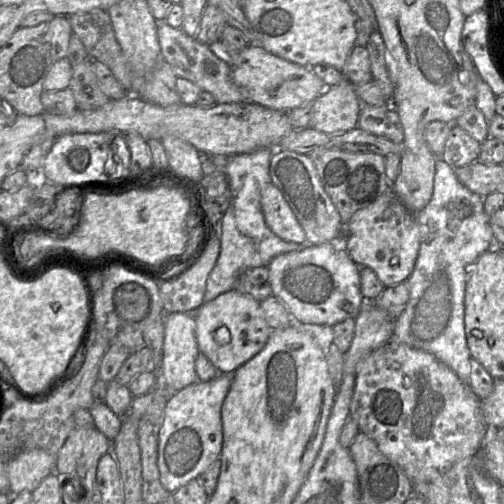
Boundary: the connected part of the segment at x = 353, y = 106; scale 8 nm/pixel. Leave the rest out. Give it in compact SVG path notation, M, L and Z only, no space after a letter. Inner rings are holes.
M344 78L334 86L327 86L323 93L312 103L311 127L326 133L343 133L358 126L358 118L362 109L355 86Z

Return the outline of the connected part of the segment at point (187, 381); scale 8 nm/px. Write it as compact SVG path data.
M194 313L165 314L162 383L178 392L197 382L195 361L199 352Z

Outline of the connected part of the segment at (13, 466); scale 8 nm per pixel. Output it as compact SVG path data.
M42 449L25 450L14 457L7 467L9 493L35 490L45 477L55 472L55 457Z

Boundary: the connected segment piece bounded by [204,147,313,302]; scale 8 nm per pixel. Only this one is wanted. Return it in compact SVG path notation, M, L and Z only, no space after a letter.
M261 147L250 153L235 154L227 158L224 171L229 178L231 202L220 222L221 250L207 279L204 302L232 290L236 277L245 268L266 266L277 255L313 245L307 241L296 243L283 240L266 224L261 208L261 192L267 183L272 182L269 168L275 150L271 147Z

